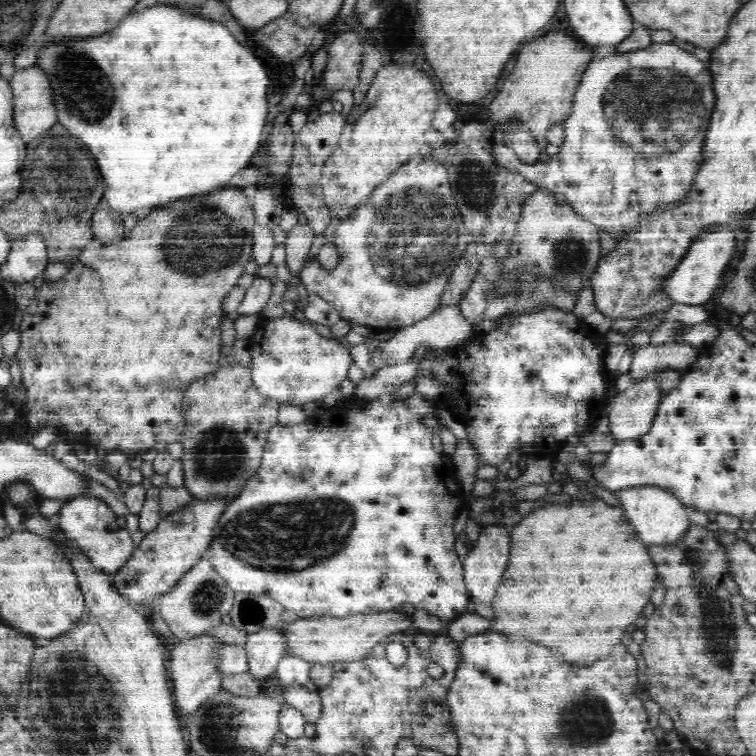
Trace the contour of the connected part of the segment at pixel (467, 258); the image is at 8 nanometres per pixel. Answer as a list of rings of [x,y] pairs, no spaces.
[[[476,242],[468,244],[464,250],[464,254],[453,269],[452,274],[446,285],[444,294],[441,296],[440,307],[454,307],[464,298],[464,294],[468,292],[472,280],[476,278],[476,274],[480,268],[480,260],[476,255]]]

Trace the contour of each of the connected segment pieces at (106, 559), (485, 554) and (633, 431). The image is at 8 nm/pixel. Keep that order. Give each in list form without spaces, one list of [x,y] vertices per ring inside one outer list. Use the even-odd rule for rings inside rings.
[[[88,496],[87,499],[64,499],[60,512],[55,516],[55,522],[90,557],[96,567],[114,574],[120,571],[137,548],[128,530],[112,524],[116,518],[116,514],[103,499]]]
[[[488,526],[484,530],[478,527],[473,528],[472,537],[474,548],[466,555],[463,562],[464,583],[466,584],[469,598],[474,604],[491,607],[492,592],[496,592],[496,584],[500,584],[500,576],[504,574],[504,568],[508,566],[512,531],[502,526]]]
[[[658,372],[648,373],[645,377],[633,382],[624,392],[609,397],[608,412],[609,434],[616,442],[638,438],[649,431],[655,418],[657,405],[663,392],[658,385]]]

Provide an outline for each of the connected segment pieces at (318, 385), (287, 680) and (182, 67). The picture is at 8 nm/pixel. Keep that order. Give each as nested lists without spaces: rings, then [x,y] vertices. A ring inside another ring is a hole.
[[[291,317],[274,318],[260,326],[250,338],[251,377],[264,395],[281,404],[302,406],[316,399],[322,400],[329,392],[340,386],[347,378],[353,364],[349,350],[338,342],[322,338],[314,325]]]
[[[285,652],[284,656],[280,658],[273,676],[269,679],[269,688],[266,692],[273,691],[272,683],[277,686],[286,686],[286,684],[287,686],[290,684],[310,685],[310,669],[309,662],[292,655],[292,653]]]
[[[156,5],[154,8],[146,8],[142,12],[132,12],[128,14],[116,30],[104,34],[92,40],[67,41],[66,43],[52,43],[50,47],[40,50],[39,68],[47,70],[52,87],[55,88],[55,104],[58,110],[60,104],[59,124],[64,124],[64,128],[72,128],[72,134],[76,134],[96,156],[96,164],[100,164],[100,174],[104,176],[106,190],[104,198],[110,204],[112,210],[132,214],[140,208],[154,208],[166,202],[172,202],[172,198],[182,198],[182,196],[194,196],[200,192],[214,190],[216,186],[225,186],[232,179],[234,174],[238,174],[242,168],[248,166],[252,160],[254,152],[260,148],[260,138],[262,138],[262,128],[266,124],[266,114],[268,114],[268,74],[266,68],[254,54],[248,50],[242,42],[234,40],[234,36],[218,22],[196,18],[196,16],[186,16],[182,14],[182,9],[172,8],[172,6]]]

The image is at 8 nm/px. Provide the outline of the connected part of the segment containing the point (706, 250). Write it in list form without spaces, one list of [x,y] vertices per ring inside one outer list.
[[[742,220],[730,222],[730,224],[722,226],[722,228],[714,228],[712,232],[702,234],[702,236],[698,236],[698,238],[694,240],[687,254],[684,255],[682,262],[675,268],[674,272],[672,272],[672,276],[668,278],[668,282],[664,284],[664,287],[666,287],[666,295],[674,299],[674,304],[691,304],[695,306],[694,304],[705,304],[710,300],[712,294],[716,292],[716,288],[722,284],[724,274],[730,270],[732,252],[736,252],[738,240],[740,240],[742,236],[744,236],[744,240],[746,240],[746,233],[741,227],[742,222]]]

